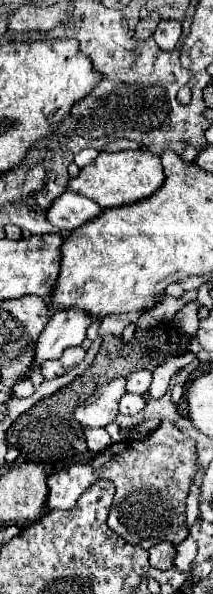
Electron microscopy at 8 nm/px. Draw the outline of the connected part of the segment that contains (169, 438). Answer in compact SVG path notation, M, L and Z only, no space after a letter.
M161 422L157 430L153 430L147 438L143 440L123 440L117 444L111 444L103 452L97 452L87 464L73 464L67 470L61 470L57 474L51 474L47 478L49 486L49 496L47 504L49 508L59 508L59 510L71 510L77 504L77 498L91 488L97 480L111 480L117 488L115 492L115 502L111 506L107 524L109 528L119 534L125 542L133 546L141 546L149 550L155 544L161 542L171 542L179 544L189 536L187 524L185 524L185 498L189 494L189 486L193 482L193 476L197 472L197 462L195 462L195 442L187 436L183 436L171 422Z

